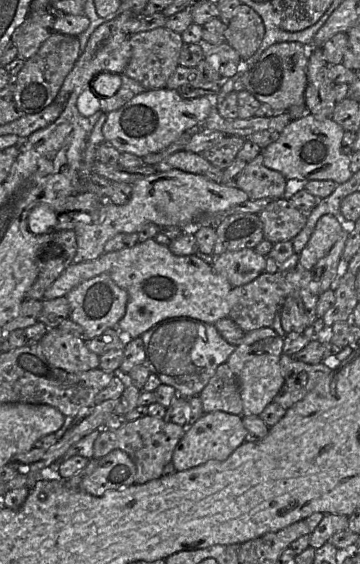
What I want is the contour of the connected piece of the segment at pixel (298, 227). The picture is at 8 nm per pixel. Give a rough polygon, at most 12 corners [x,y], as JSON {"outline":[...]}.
{"outline":[[283,198],[258,215],[264,239],[291,240],[304,228],[307,214]]}

